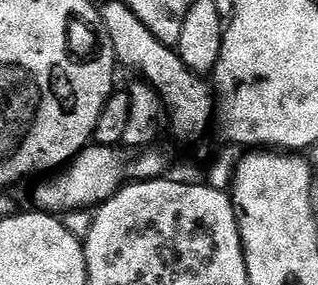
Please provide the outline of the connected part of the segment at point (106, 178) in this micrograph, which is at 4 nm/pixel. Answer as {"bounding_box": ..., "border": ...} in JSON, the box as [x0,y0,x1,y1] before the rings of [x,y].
{"bounding_box":[33,146,128,213],"border":[[[87,146],[85,151],[71,159],[57,173],[46,177],[35,189],[33,206],[47,213],[69,213],[94,209],[107,203],[128,179],[126,159],[120,152],[121,150],[112,147]]]}

